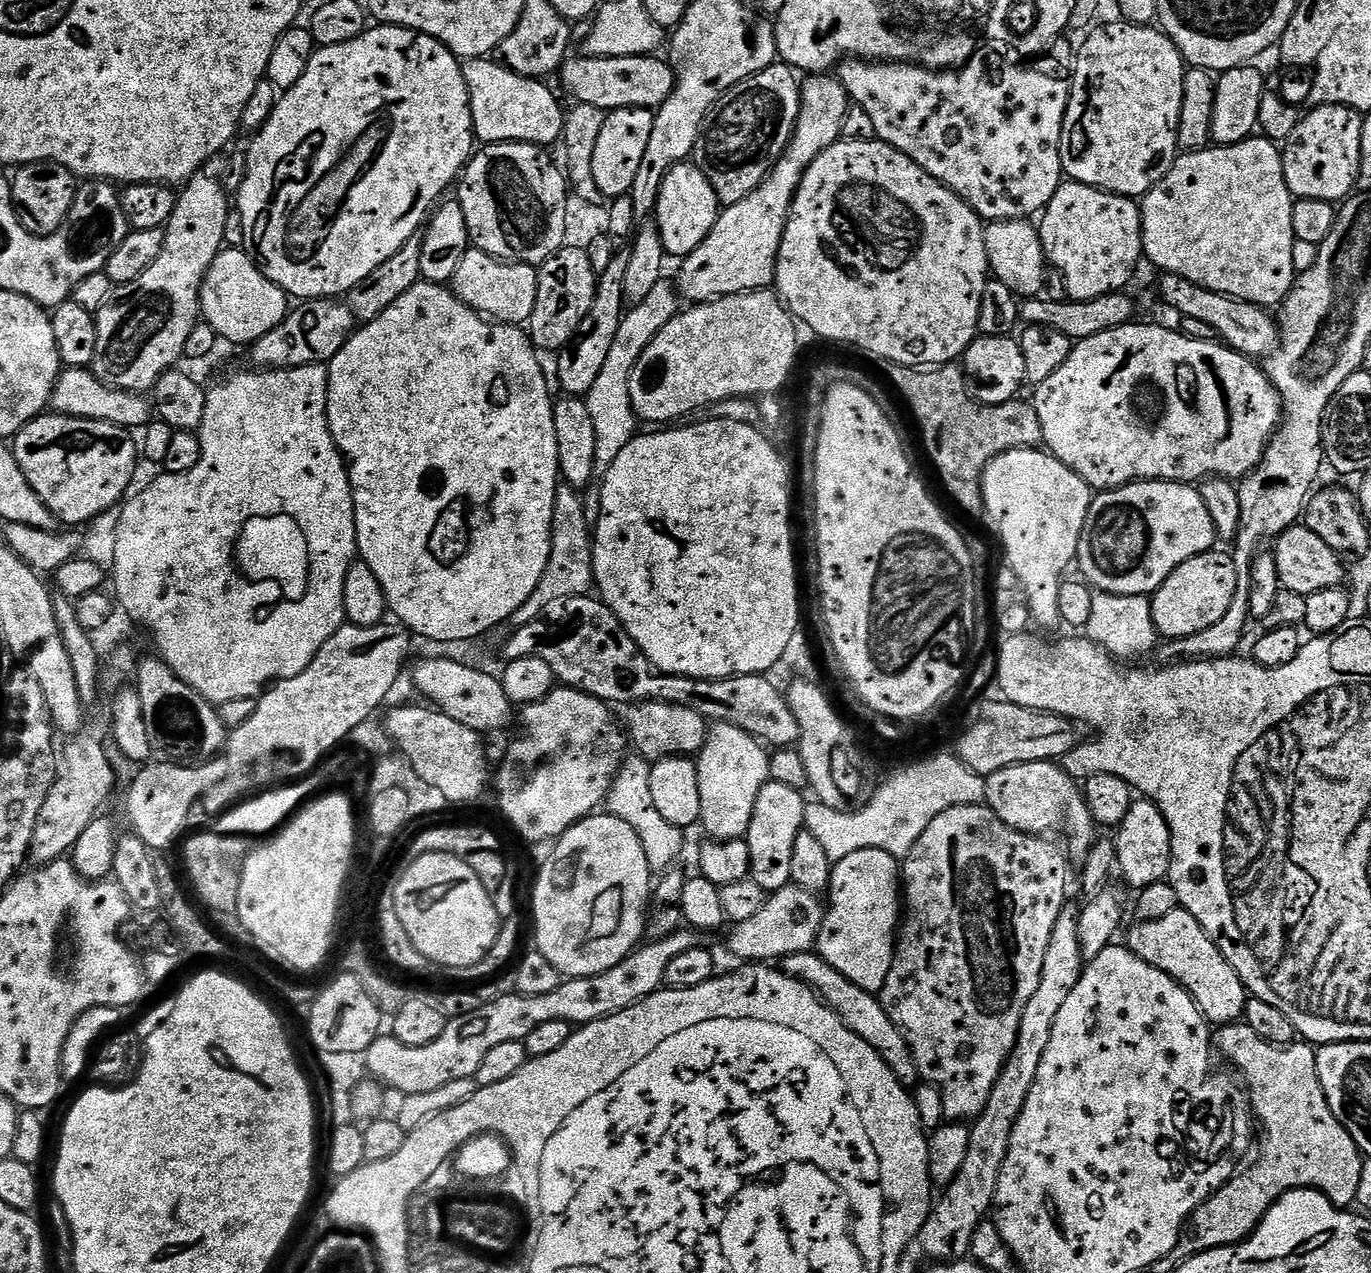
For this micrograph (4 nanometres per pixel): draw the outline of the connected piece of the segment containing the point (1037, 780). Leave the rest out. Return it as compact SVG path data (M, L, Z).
M1039 760L998 770L985 779L984 800L994 815L1006 822L1006 826L1019 832L1044 836L1056 834L1052 832L1061 828L1068 839L1066 851L1069 861L1082 862L1096 845L1098 825L1086 806L1081 785L1059 763Z

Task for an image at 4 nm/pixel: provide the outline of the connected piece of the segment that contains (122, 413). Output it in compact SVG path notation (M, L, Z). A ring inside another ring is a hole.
M65 367L56 379L50 408L53 413L62 416L73 416L79 420L105 420L107 424L117 424L120 428L143 430L154 419L153 405L144 400L147 399L141 393L106 387L88 368Z

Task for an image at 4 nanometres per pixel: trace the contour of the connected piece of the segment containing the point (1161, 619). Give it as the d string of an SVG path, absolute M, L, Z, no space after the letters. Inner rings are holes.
M1220 551L1203 552L1190 558L1190 562L1182 562L1151 597L1154 624L1161 637L1181 640L1190 634L1205 632L1230 610L1236 593L1236 562L1229 553L1227 556Z

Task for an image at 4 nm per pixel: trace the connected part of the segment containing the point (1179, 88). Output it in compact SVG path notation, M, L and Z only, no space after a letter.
M1127 22L1104 24L1099 27L1093 27L1087 33L1089 36L1085 38L1084 45L1080 48L1080 57L1076 60L1076 73L1070 76L1072 93L1068 99L1068 109L1066 110L1064 129L1062 130L1062 146L1060 147L1064 176L1069 181L1085 184L1091 188L1101 188L1104 192L1112 192L1116 196L1143 198L1153 186L1158 182L1162 182L1162 178L1166 178L1166 174L1174 166L1178 155L1186 61L1184 55L1178 50L1176 43L1159 27L1147 24L1129 24Z

